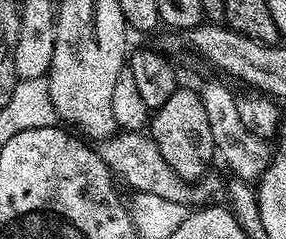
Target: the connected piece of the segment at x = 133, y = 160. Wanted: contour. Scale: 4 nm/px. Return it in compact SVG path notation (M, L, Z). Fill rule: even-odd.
M122 131L117 135L105 137L99 142L98 152L106 167L121 182L124 180L129 185L129 190L159 195L162 199L174 199L174 203L182 203L189 207L200 207L213 200L212 192L216 189L215 183L200 179L192 184L180 178L163 159L162 153L147 132Z

